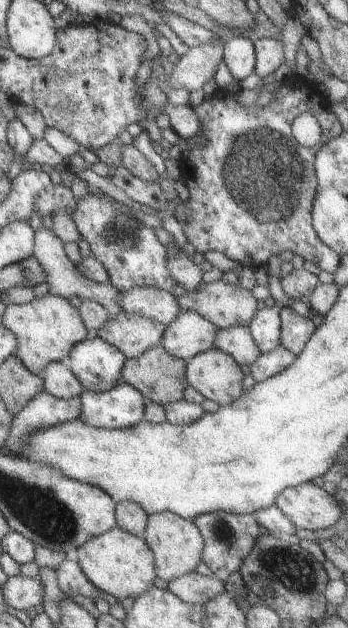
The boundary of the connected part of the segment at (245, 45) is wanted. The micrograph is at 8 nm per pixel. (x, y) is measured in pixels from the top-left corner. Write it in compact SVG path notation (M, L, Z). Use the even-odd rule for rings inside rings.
M234 38L224 43L222 61L231 76L238 81L253 74L255 68L254 47L246 38Z

